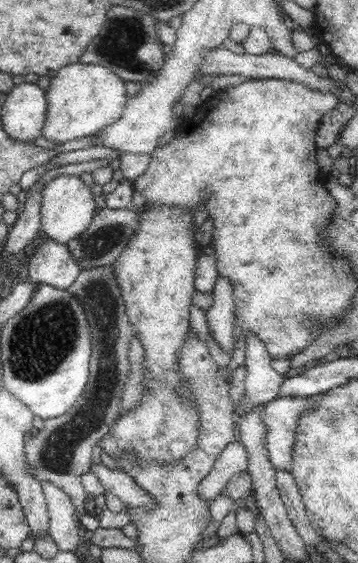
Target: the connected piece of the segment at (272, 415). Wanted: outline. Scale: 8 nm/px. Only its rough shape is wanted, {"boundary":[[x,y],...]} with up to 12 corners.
{"boundary":[[317,397],[265,404],[266,451],[276,471],[291,471],[299,419]]}

